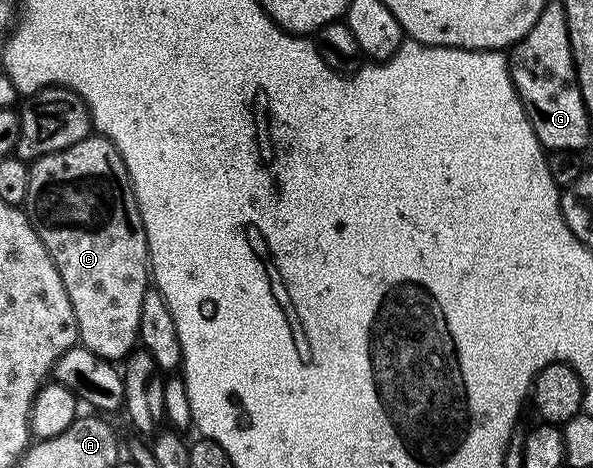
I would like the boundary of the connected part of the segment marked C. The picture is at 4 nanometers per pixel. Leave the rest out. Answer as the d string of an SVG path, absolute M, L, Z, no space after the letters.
M94 133L89 139L68 149L33 160L24 210L40 241L44 241L44 249L48 249L56 265L60 281L64 281L64 289L68 289L68 301L72 301L72 313L78 330L78 343L96 353L96 357L109 361L125 360L139 342L140 304L151 286L152 276L146 230L128 169L120 153L107 139Z

